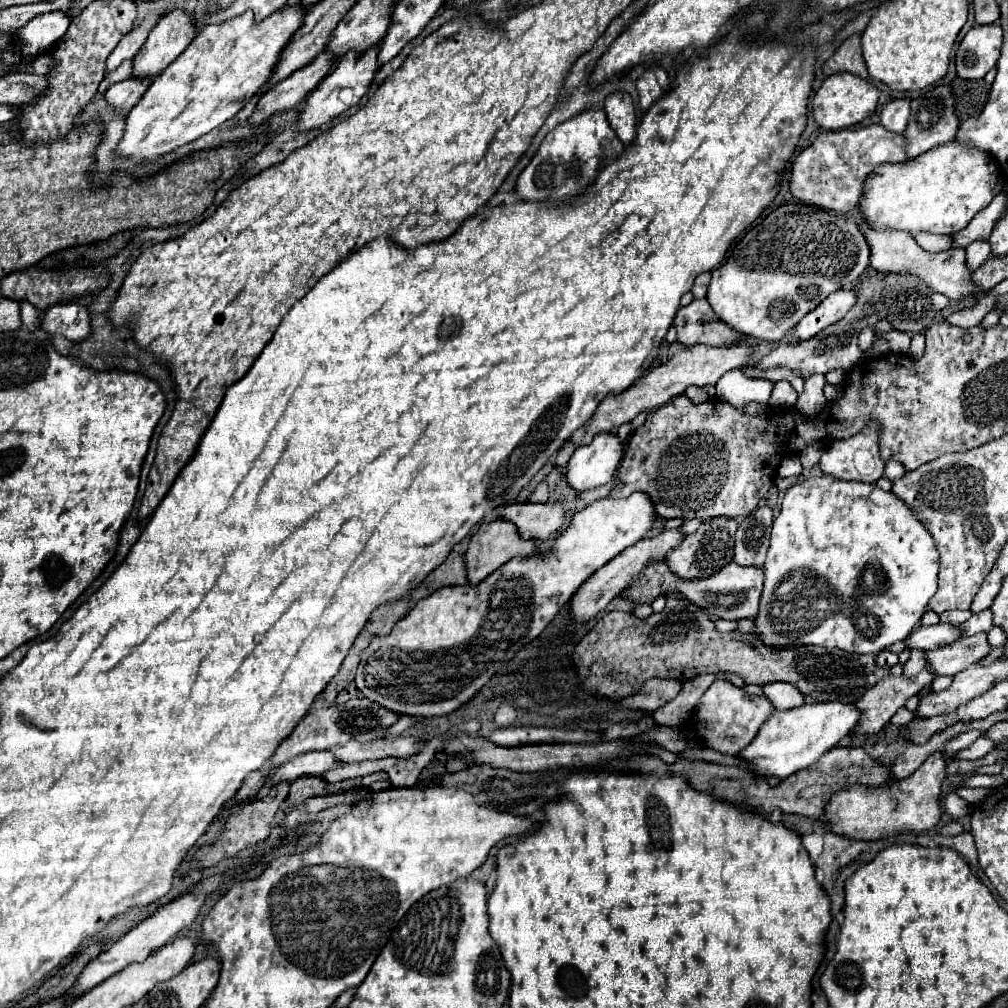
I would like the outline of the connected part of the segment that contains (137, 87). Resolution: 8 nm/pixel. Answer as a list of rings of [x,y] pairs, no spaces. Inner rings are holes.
[[[130,77],[124,81],[114,83],[108,91],[106,91],[106,101],[112,103],[114,107],[118,107],[122,113],[130,111],[146,93],[146,89],[150,87],[152,79],[148,77]]]

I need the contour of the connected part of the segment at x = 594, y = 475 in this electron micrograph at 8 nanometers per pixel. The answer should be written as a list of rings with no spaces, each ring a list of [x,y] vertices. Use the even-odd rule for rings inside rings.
[[[600,431],[590,445],[578,447],[570,459],[566,481],[572,489],[586,491],[612,481],[624,457],[624,443],[618,435]]]

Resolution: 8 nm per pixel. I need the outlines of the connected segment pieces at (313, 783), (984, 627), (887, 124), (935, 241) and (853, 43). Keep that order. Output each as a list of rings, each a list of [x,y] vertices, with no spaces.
[[[302,777],[290,785],[286,803],[288,807],[294,807],[316,795],[326,795],[326,783],[320,777]]]
[[[986,609],[986,611],[978,613],[978,615],[972,615],[960,627],[962,627],[960,629],[960,637],[970,637],[970,635],[980,633],[980,631],[990,631],[990,627],[992,627],[992,611]]]
[[[892,99],[880,113],[880,125],[890,133],[902,133],[906,129],[906,119],[910,117],[908,109],[908,99]]]
[[[920,231],[914,235],[916,242],[926,251],[942,252],[951,247],[951,235],[934,235],[929,232]]]
[[[852,35],[848,37],[840,47],[838,51],[824,63],[822,67],[824,75],[834,75],[834,73],[852,73],[852,75],[858,75],[862,79],[868,79],[868,71],[866,71],[866,65],[862,61],[862,47],[860,47],[860,35]]]

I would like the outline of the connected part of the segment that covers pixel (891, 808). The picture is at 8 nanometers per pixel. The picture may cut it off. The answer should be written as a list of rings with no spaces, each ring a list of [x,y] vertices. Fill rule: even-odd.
[[[936,753],[928,757],[912,775],[894,781],[884,787],[850,785],[836,789],[824,807],[820,823],[832,833],[854,841],[878,841],[900,833],[922,833],[934,829],[942,819],[942,781],[946,777],[946,765],[954,757]]]

